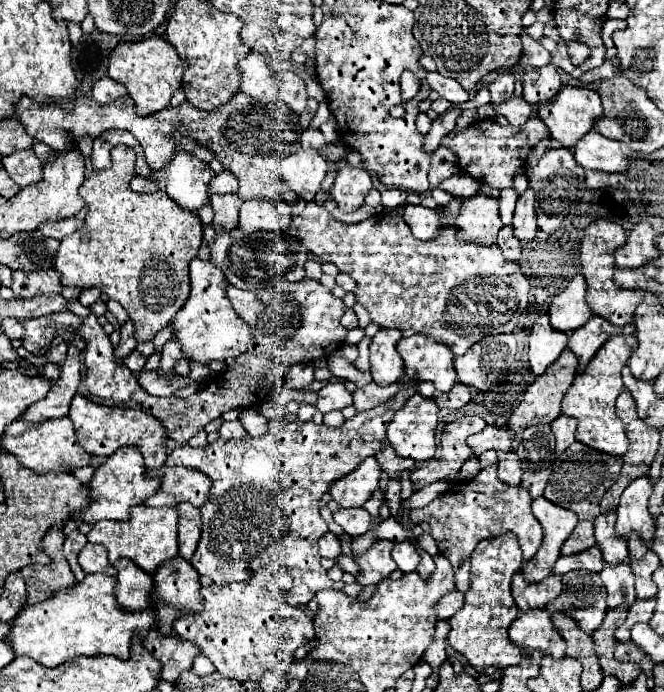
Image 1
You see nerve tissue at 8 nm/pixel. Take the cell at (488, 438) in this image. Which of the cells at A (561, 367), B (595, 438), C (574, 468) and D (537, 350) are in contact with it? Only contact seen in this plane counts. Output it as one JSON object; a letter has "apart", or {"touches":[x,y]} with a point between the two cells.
{"A":{"touches":[512,430]},"B":"apart","C":"apart","D":"apart"}

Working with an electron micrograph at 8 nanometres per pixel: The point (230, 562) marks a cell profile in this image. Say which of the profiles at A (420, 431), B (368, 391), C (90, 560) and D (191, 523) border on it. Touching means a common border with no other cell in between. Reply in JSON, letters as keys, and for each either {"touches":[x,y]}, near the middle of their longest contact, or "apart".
{"A":{"touches":[394,414]},"B":{"touches":[384,401]},"C":"apart","D":{"touches":[200,533]}}

